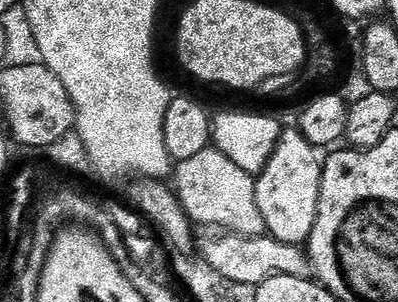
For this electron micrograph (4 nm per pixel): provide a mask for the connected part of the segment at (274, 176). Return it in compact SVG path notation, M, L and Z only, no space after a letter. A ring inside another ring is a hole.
M286 129L277 142L271 160L256 175L259 211L268 237L283 244L304 247L315 228L319 196L321 195L321 168L323 158L318 147L312 146L296 129Z

